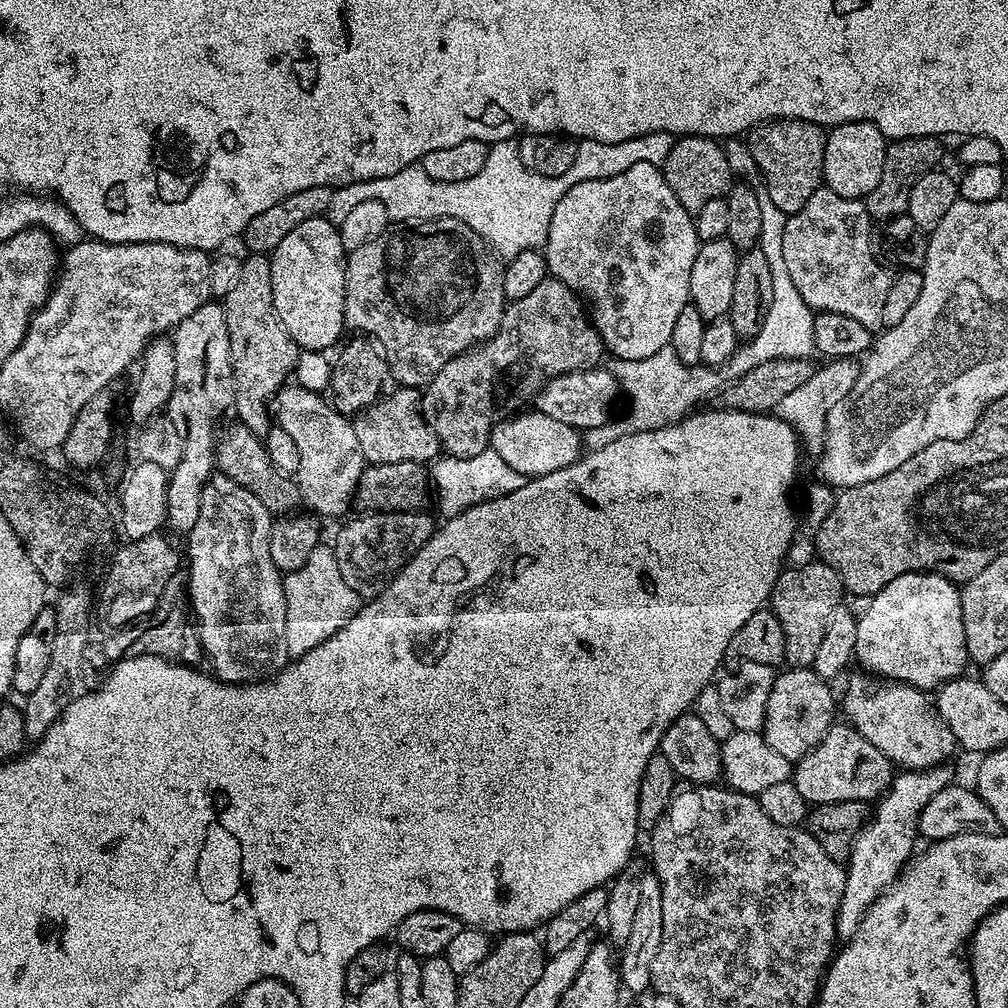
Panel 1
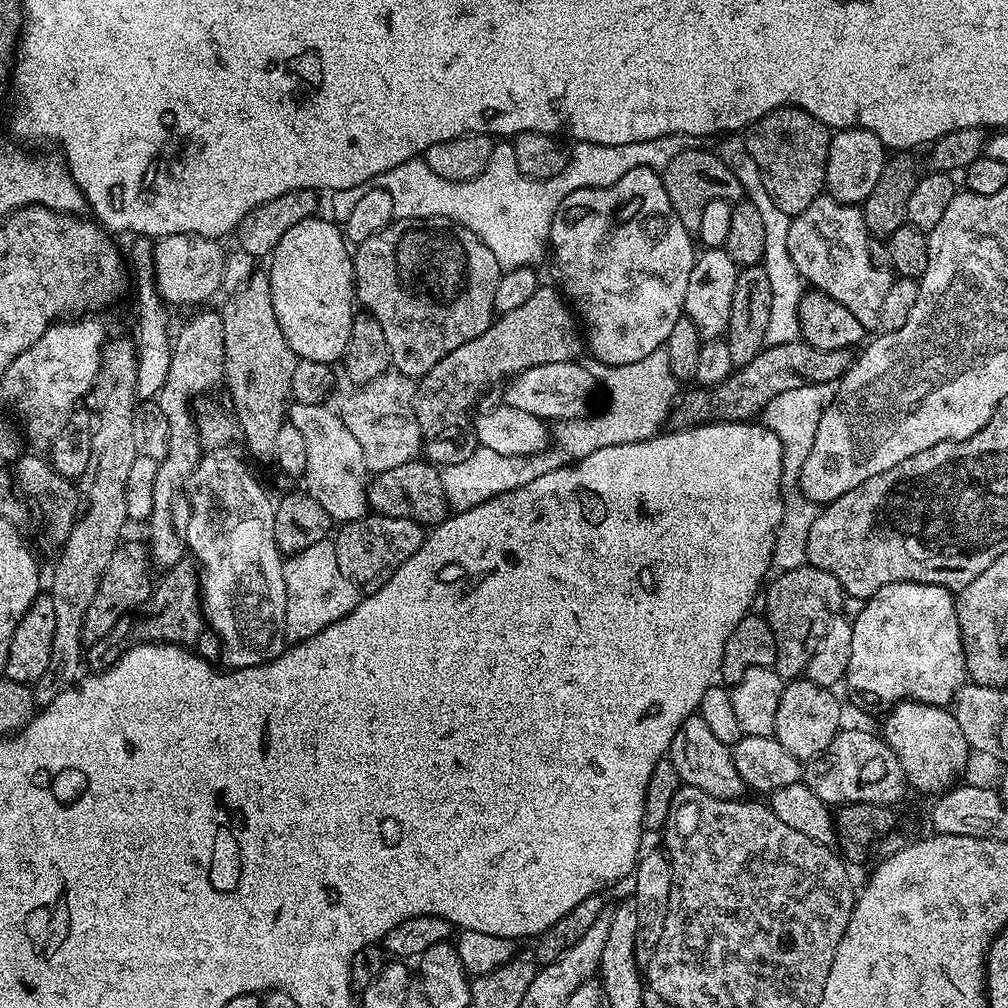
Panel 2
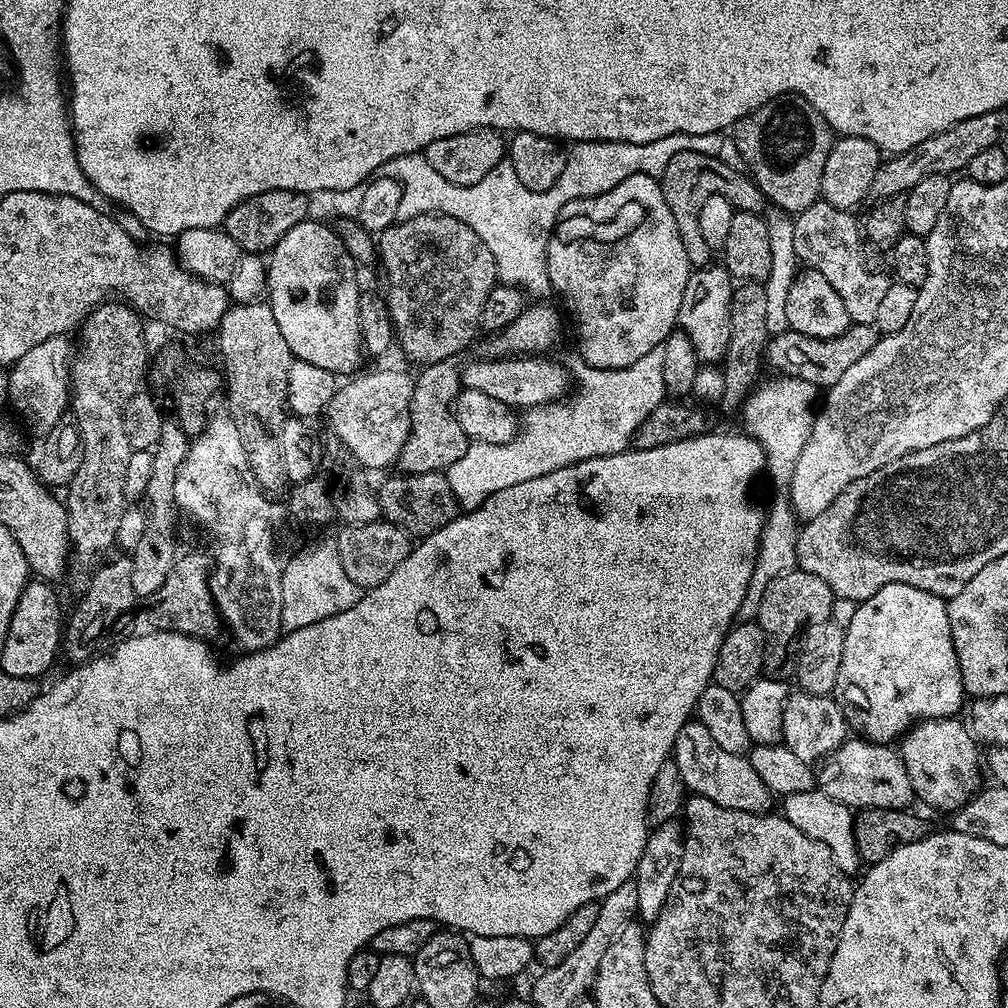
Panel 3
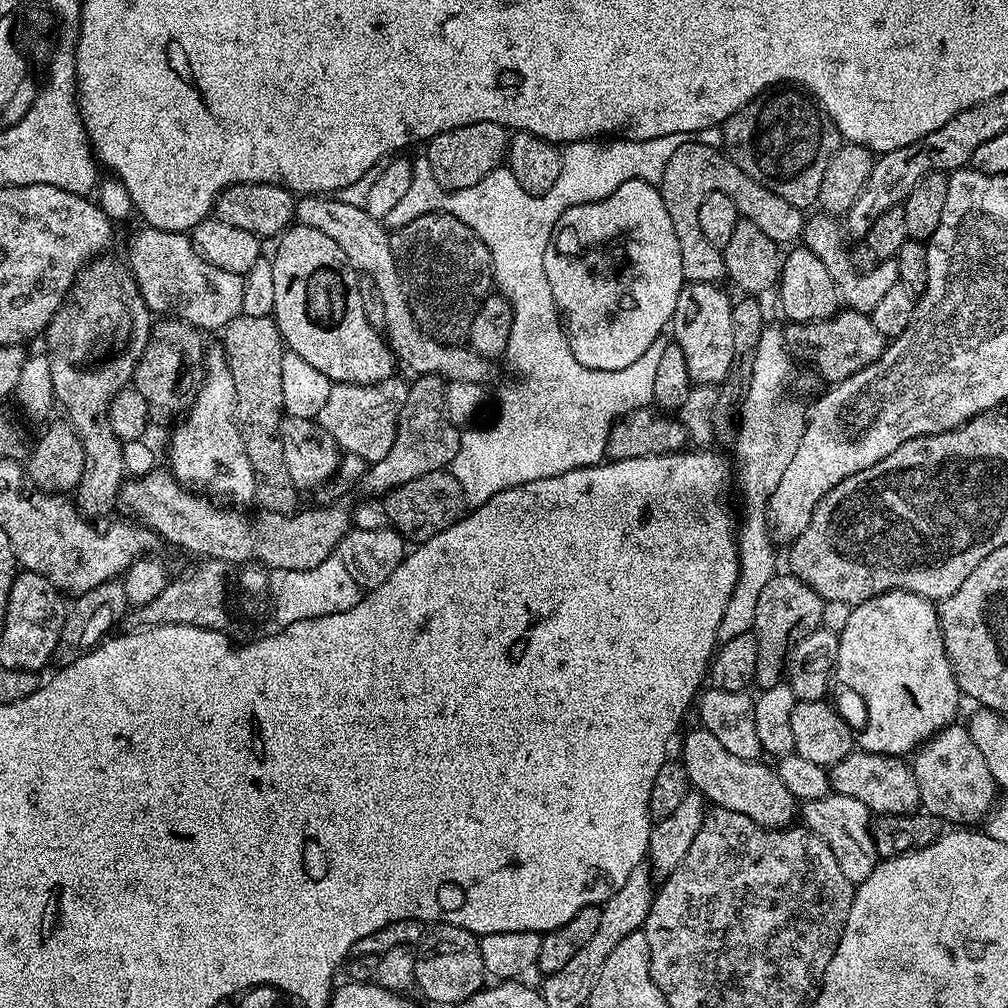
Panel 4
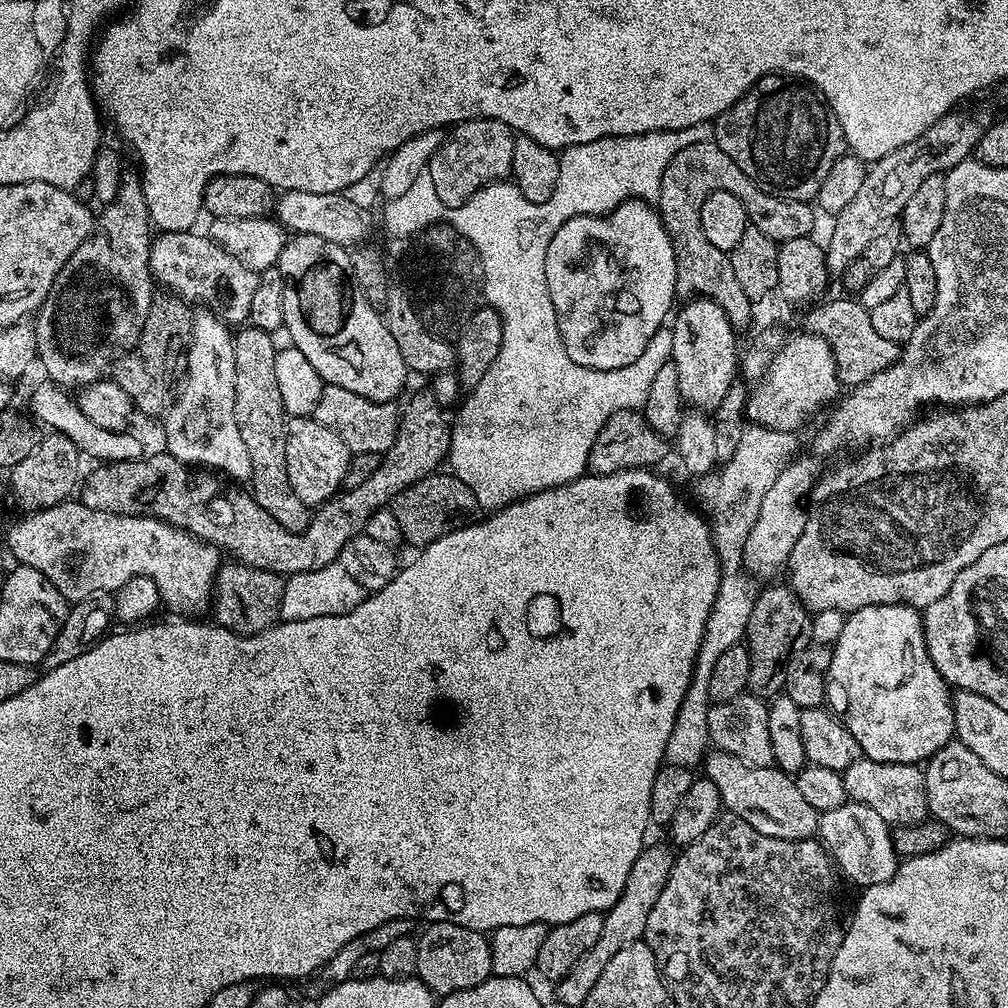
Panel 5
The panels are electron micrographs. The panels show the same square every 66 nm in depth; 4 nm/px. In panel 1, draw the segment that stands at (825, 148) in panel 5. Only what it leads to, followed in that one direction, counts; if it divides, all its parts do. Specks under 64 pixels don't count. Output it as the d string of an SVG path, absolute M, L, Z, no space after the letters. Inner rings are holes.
M769 120L757 124L747 133L746 139L748 152L764 179L767 203L789 214L802 210L824 178L825 129L809 120Z

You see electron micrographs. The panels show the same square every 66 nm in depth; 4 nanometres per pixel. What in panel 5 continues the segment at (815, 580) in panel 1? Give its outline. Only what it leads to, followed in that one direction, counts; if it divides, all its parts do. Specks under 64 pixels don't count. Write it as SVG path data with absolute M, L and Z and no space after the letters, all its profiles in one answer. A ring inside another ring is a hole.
M769 583L764 586L764 589L761 587L757 591L754 610L750 610L750 622L746 633L746 643L750 654L747 691L761 698L775 698L781 695L785 664L795 652L808 647L812 640L813 613L805 608L787 583L776 583Z

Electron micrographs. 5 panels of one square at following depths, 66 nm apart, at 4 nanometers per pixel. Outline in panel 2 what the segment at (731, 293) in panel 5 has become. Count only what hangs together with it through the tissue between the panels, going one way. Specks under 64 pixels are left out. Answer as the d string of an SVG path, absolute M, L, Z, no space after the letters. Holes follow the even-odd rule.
M706 148L684 149L661 171L661 180L675 214L682 221L682 226L686 226L686 230L693 234L698 230L706 202L727 200L732 204L739 201L744 194L742 184L733 170L720 157L706 151Z

